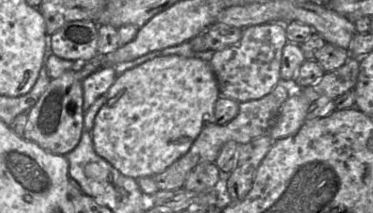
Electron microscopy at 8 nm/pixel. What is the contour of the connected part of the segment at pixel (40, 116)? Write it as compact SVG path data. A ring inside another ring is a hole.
M74 70L65 71L61 76L51 79L38 101L28 111L23 137L50 153L66 155L80 141L84 114L82 81L76 77Z

